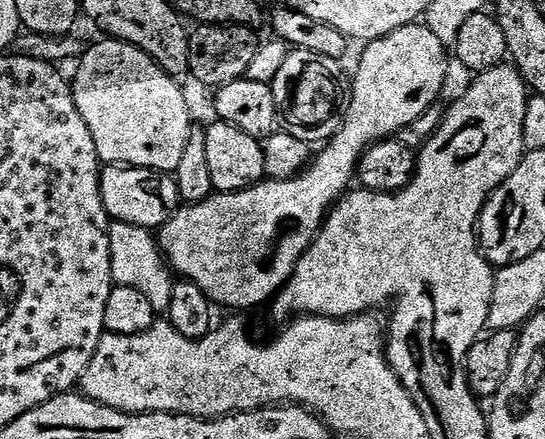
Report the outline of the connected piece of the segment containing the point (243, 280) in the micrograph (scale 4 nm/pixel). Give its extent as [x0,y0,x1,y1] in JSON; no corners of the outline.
[156,22,447,308]

